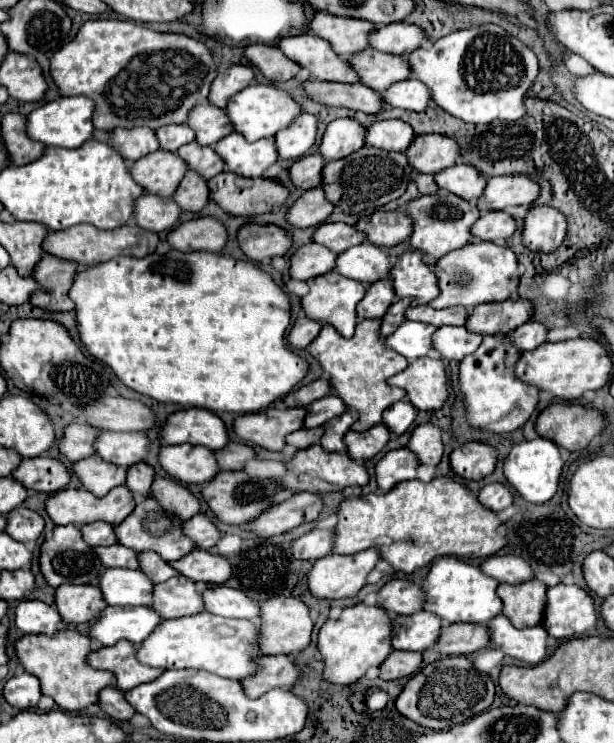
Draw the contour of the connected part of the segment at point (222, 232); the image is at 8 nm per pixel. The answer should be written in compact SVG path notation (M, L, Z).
M197 217L181 223L167 237L169 245L179 251L221 251L227 245L227 229L215 217Z

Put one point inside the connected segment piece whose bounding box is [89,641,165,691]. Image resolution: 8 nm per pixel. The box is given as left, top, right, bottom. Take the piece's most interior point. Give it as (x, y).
(120, 658)

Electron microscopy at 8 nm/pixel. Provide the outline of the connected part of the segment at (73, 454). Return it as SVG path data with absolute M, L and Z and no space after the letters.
M71 423L65 429L63 441L59 443L59 451L71 461L81 461L95 455L95 437L99 437L99 429L91 425Z

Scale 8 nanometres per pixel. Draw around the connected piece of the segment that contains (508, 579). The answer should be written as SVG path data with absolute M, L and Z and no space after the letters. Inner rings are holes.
M493 555L481 563L483 573L491 575L499 583L525 583L535 577L533 567L517 555Z

